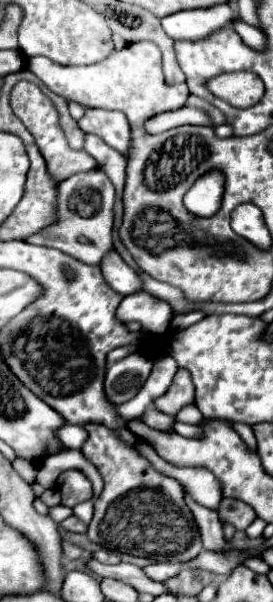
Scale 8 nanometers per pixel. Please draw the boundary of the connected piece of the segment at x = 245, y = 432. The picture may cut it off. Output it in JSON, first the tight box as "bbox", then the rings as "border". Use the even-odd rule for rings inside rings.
{"bbox":[231,422,255,450],"border":[[[231,422],[231,426],[233,426],[233,430],[243,438],[243,442],[251,448],[251,450],[255,450],[255,436],[253,436],[253,430],[251,430],[251,426],[245,426],[245,424],[241,424],[241,422]]]}

